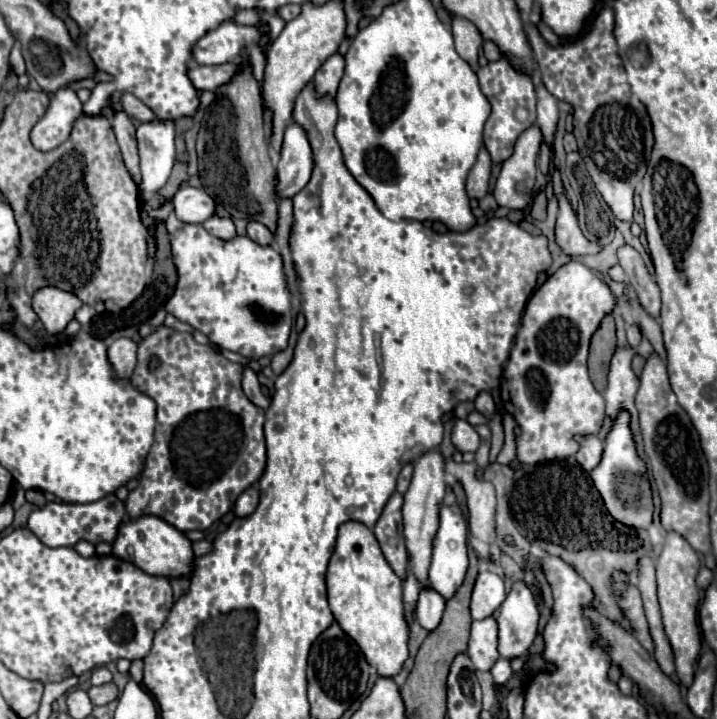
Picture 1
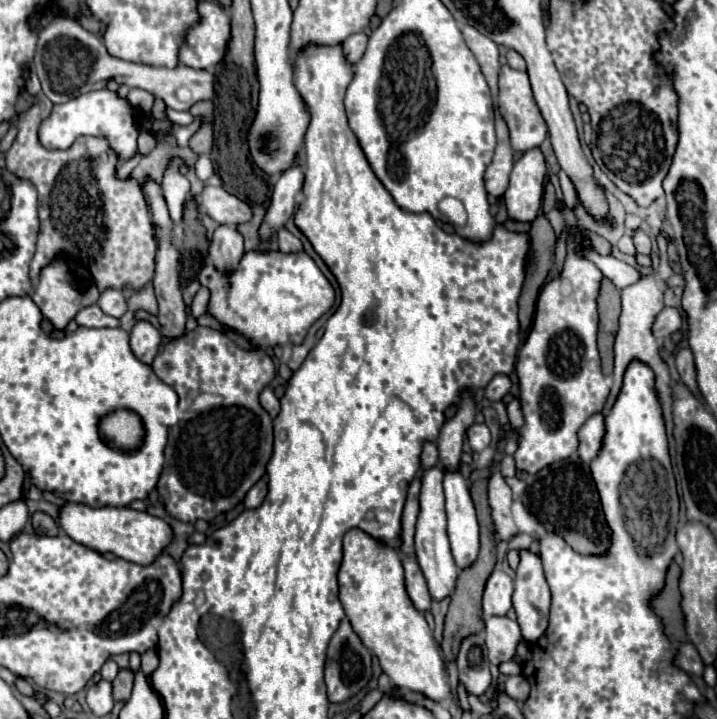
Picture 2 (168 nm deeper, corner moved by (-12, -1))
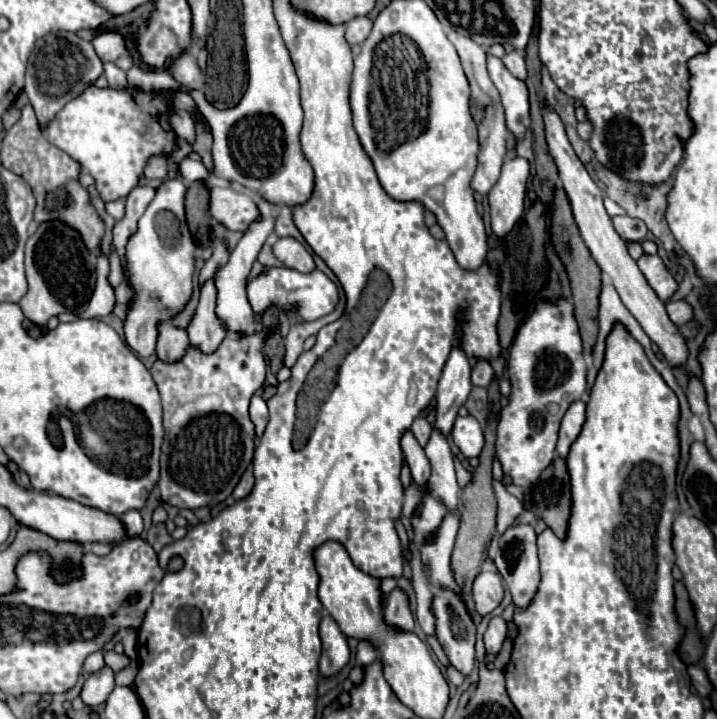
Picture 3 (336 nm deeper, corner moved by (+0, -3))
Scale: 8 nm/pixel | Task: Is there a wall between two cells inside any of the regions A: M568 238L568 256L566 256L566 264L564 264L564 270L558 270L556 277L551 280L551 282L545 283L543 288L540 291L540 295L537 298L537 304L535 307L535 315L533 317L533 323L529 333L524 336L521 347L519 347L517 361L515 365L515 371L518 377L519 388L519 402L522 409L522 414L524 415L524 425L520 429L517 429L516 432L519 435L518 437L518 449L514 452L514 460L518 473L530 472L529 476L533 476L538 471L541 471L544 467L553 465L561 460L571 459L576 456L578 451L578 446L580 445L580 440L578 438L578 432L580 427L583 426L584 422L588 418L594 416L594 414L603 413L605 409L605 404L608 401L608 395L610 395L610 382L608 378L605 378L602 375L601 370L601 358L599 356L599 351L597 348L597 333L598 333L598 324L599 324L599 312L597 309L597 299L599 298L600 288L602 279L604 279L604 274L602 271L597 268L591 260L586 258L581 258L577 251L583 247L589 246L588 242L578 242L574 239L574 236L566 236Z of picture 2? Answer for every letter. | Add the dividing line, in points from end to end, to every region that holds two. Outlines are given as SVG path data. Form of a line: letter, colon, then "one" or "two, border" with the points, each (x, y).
A: one

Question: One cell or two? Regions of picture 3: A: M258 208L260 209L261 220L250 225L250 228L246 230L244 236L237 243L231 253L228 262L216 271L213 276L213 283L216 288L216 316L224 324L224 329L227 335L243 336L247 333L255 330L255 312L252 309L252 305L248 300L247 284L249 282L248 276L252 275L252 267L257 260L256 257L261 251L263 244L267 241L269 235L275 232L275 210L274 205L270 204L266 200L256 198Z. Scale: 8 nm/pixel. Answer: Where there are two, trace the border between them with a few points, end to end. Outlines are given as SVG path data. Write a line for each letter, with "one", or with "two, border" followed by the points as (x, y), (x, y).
A: one

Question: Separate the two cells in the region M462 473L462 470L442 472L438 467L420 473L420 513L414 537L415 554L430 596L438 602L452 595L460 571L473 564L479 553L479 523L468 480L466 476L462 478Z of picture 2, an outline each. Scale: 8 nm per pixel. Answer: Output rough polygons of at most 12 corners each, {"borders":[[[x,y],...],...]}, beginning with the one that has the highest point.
{"borders":[[[420,473],[415,554],[433,600],[460,574],[446,532],[444,473]],[[462,470],[443,478],[449,550],[459,571],[479,553],[479,523]]]}

